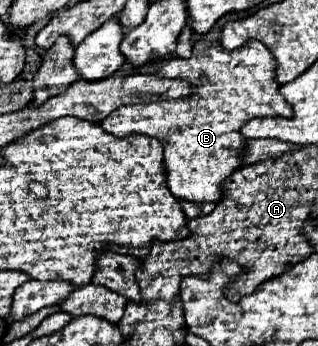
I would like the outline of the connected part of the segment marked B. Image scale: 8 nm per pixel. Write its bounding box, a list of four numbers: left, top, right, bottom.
[101,40,291,202]

